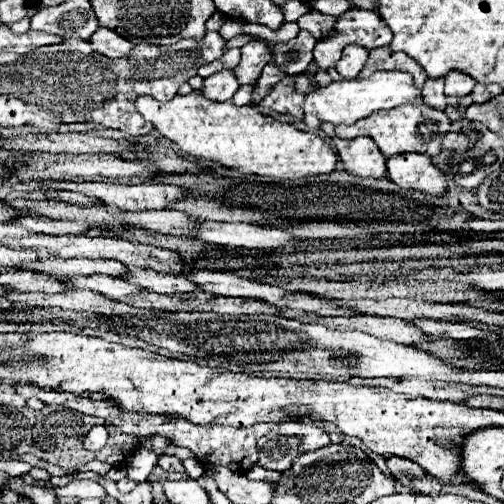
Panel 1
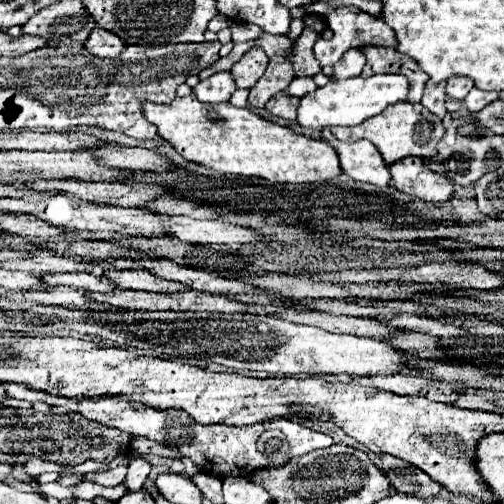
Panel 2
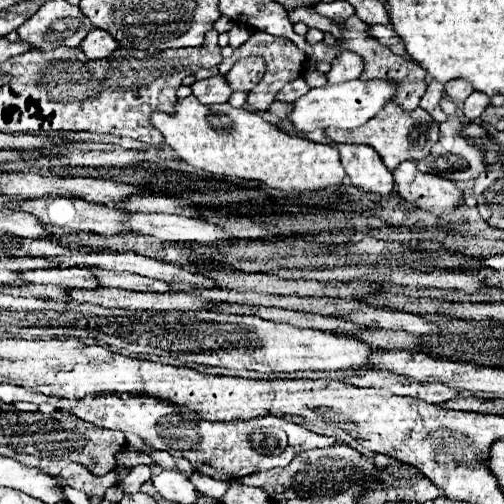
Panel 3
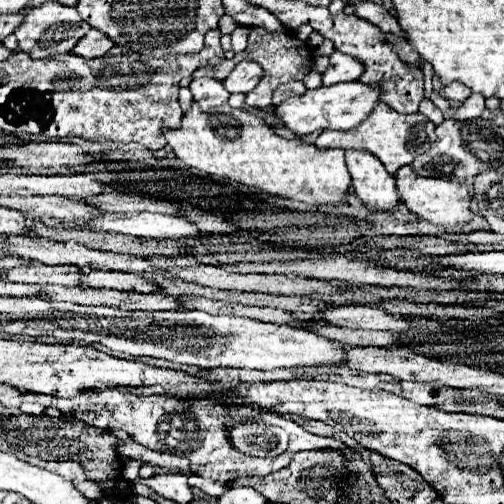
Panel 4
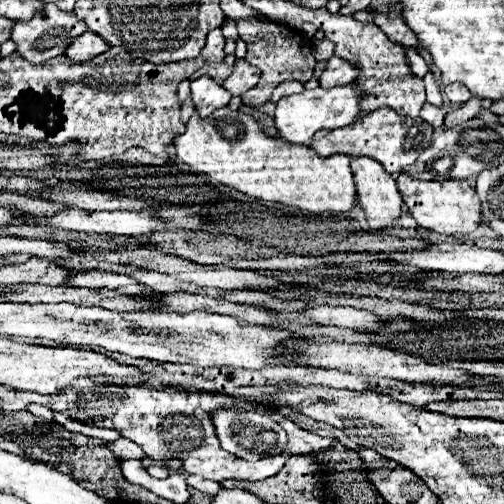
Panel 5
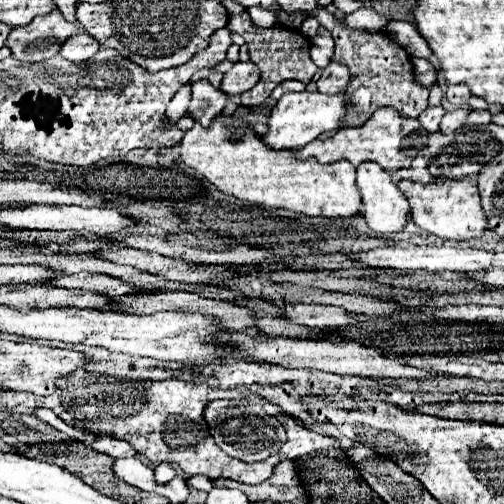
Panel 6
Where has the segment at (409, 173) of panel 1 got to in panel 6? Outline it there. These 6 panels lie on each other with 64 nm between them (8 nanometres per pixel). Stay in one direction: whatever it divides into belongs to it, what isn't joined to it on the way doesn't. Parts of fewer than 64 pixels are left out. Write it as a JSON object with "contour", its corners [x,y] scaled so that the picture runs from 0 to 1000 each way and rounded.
{"contour":[[[794,357],[790,373],[810,393],[817,437],[853,464],[893,476],[933,476],[952,472],[968,452],[952,409],[948,373],[929,357],[889,357],[881,365],[829,365],[817,357]]]}

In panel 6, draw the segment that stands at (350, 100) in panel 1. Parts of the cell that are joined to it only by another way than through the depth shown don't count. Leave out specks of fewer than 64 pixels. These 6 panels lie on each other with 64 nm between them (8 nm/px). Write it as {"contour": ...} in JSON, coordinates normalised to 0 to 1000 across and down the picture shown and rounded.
{"contour":[[[567,183],[548,210],[540,214],[540,226],[532,234],[532,266],[520,270],[520,278],[536,294],[579,294],[595,298],[623,274],[631,274],[639,262],[663,262],[679,254],[679,230],[690,222],[690,187],[671,183],[671,187],[639,187],[639,183]]]}

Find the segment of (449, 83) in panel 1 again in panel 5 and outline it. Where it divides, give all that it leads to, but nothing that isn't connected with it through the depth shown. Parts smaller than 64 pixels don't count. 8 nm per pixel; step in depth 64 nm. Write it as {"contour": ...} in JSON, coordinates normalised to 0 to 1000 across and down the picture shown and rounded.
{"contour":[[[913,163],[889,167],[889,171],[881,175],[881,187],[885,187],[885,194],[889,194],[897,206],[921,206],[925,198],[937,194],[933,179],[929,179],[921,167],[913,167]]]}

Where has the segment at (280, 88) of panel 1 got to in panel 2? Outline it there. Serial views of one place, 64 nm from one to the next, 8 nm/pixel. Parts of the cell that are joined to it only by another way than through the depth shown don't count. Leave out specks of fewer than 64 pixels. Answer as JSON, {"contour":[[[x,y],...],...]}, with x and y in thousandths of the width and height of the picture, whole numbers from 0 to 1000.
{"contour":[[[560,179],[560,183],[552,183],[544,194],[532,198],[528,218],[540,222],[544,230],[552,230],[552,234],[587,238],[587,214],[591,214],[591,202],[595,202],[595,194],[571,190],[567,179]]]}

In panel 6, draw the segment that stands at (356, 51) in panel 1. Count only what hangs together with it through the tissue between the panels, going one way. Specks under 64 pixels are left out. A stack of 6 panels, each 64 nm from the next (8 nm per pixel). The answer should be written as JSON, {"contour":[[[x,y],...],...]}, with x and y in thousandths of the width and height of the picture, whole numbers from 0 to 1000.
{"contour":[[[655,119],[651,131],[643,135],[635,159],[631,159],[627,167],[631,167],[631,179],[635,179],[635,183],[643,183],[643,187],[663,187],[663,183],[687,179],[690,159],[694,159],[690,135],[683,135],[683,127],[667,127],[663,119]]]}

